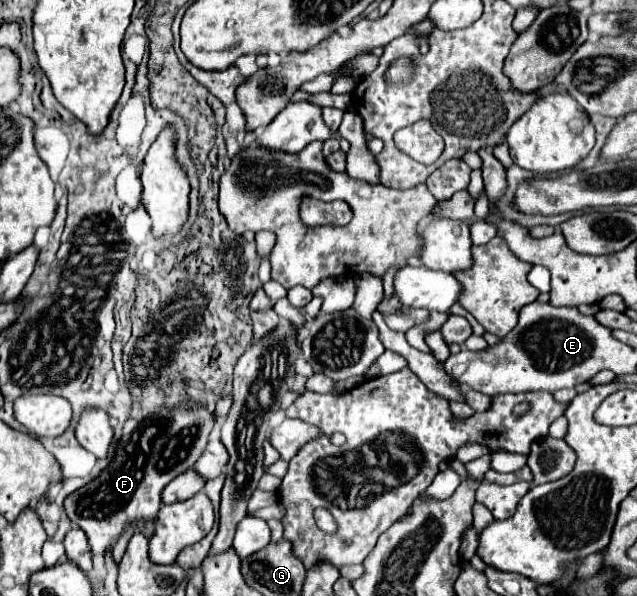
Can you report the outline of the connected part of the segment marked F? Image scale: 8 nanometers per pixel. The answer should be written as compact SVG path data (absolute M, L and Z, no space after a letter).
M185 400L173 410L161 410L145 418L131 434L121 436L109 466L95 480L65 498L65 514L87 534L93 554L103 556L127 524L157 516L163 488L175 476L193 468L205 450L213 426L215 416L211 412L195 400Z

